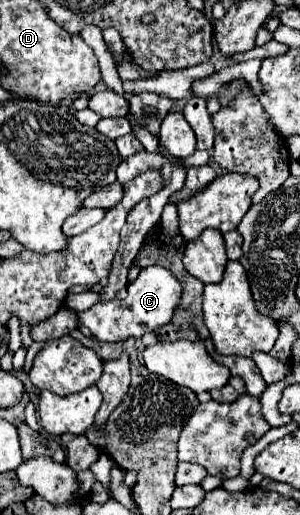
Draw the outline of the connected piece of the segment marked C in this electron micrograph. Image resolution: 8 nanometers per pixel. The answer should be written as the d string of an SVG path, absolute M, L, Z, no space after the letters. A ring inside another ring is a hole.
M147 266L141 268L141 274L133 284L127 286L127 298L125 300L111 300L105 304L97 304L89 308L87 312L79 314L79 324L87 326L91 334L103 342L125 342L129 338L141 338L147 332L157 330L159 326L165 326L171 322L173 312L179 306L181 298L181 282L165 268L161 266Z

